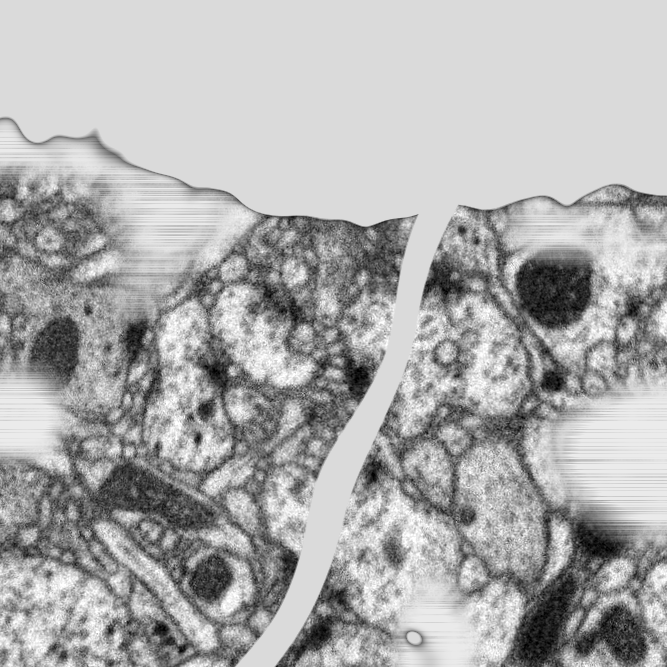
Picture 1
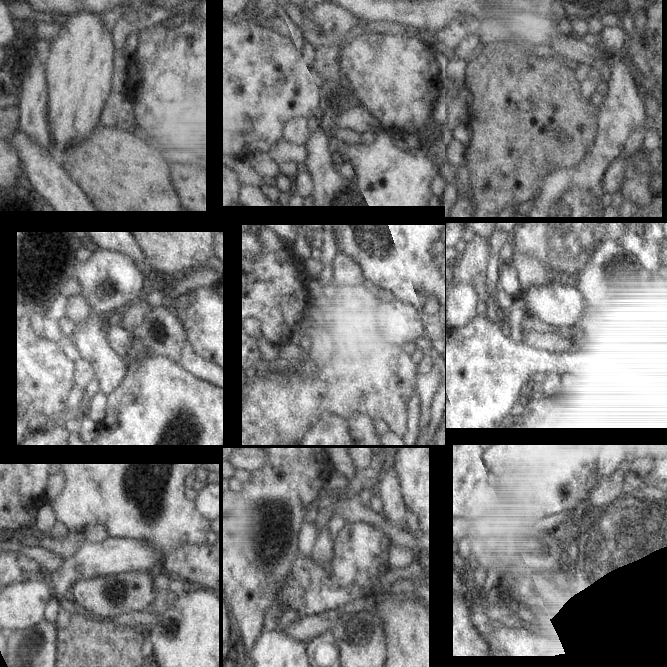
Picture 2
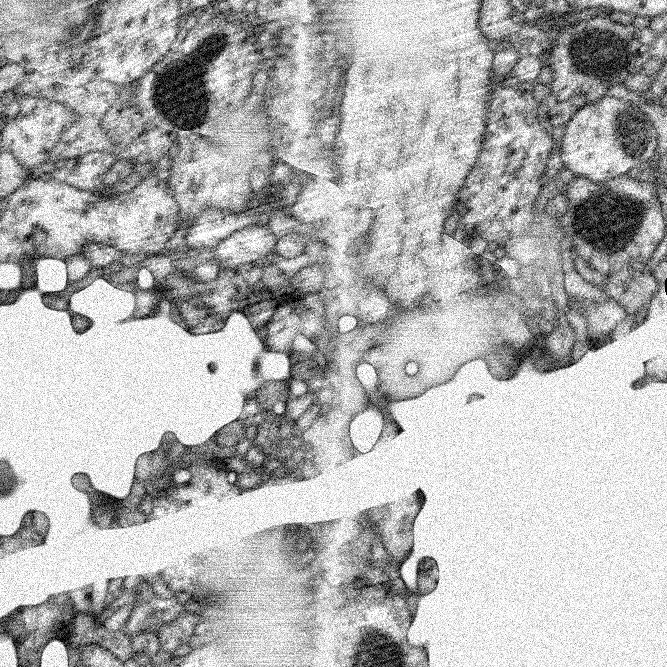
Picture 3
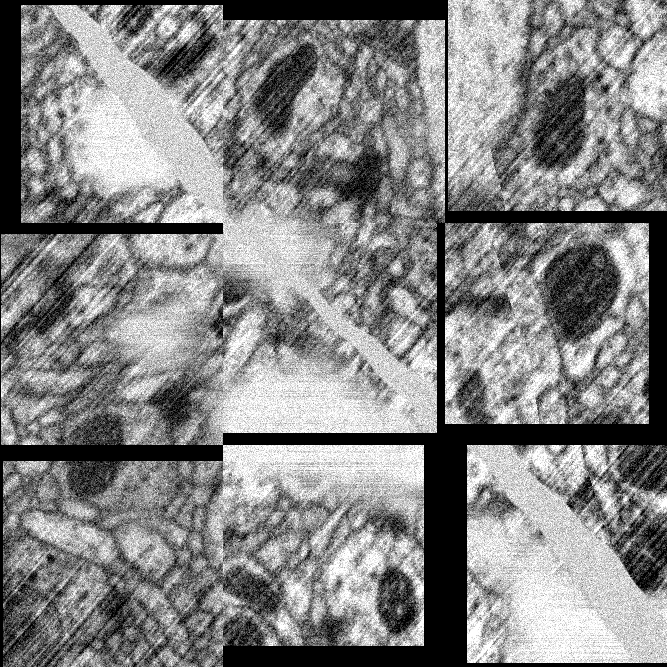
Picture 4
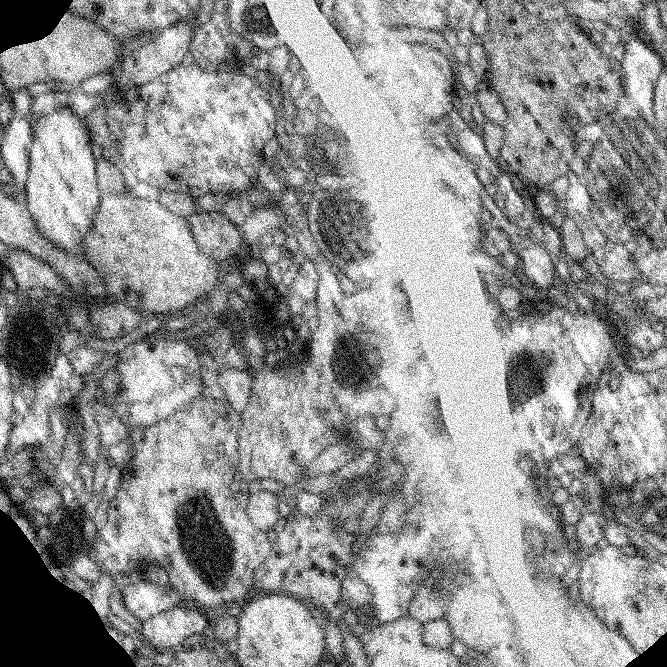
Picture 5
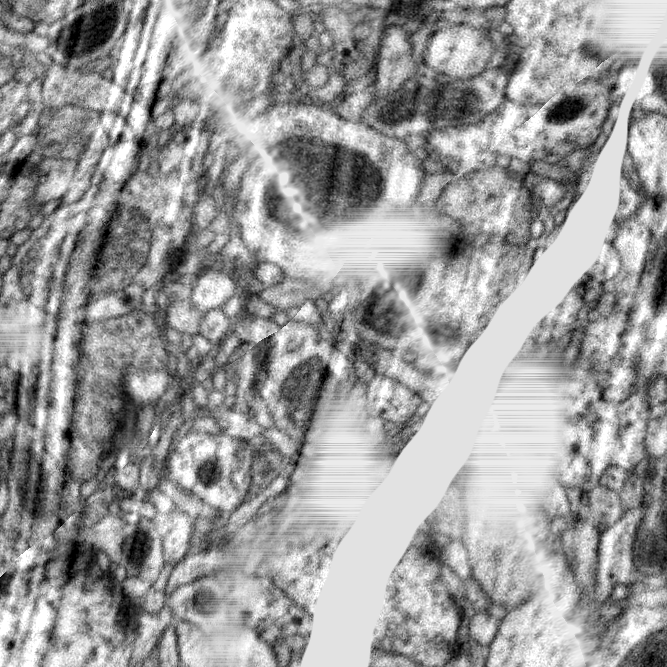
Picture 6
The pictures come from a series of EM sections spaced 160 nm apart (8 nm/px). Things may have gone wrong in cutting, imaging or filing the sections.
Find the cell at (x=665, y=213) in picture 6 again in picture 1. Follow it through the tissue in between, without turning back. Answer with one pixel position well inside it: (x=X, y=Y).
(x=568, y=286)

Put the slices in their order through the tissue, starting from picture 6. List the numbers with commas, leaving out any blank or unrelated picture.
6, 5, 2, 1, 4, 3

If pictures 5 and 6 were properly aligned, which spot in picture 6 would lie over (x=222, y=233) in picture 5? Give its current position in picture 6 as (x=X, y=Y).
(x=452, y=514)

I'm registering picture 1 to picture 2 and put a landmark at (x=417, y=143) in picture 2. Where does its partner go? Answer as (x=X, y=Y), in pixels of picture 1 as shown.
(x=189, y=351)

